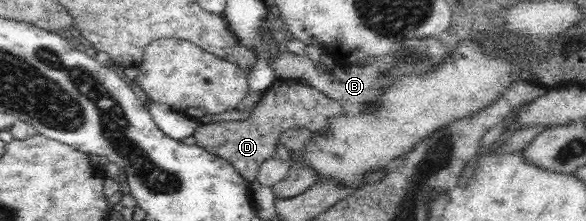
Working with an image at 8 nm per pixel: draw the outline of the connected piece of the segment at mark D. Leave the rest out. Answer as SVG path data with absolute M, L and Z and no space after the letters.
M276 77L247 118L239 121L201 123L192 136L199 148L226 159L238 170L239 176L251 184L256 180L260 165L268 158L278 156L277 145L284 131L303 127L313 133L325 131L328 129L328 118L335 118L345 112L347 110L343 105L304 82Z

